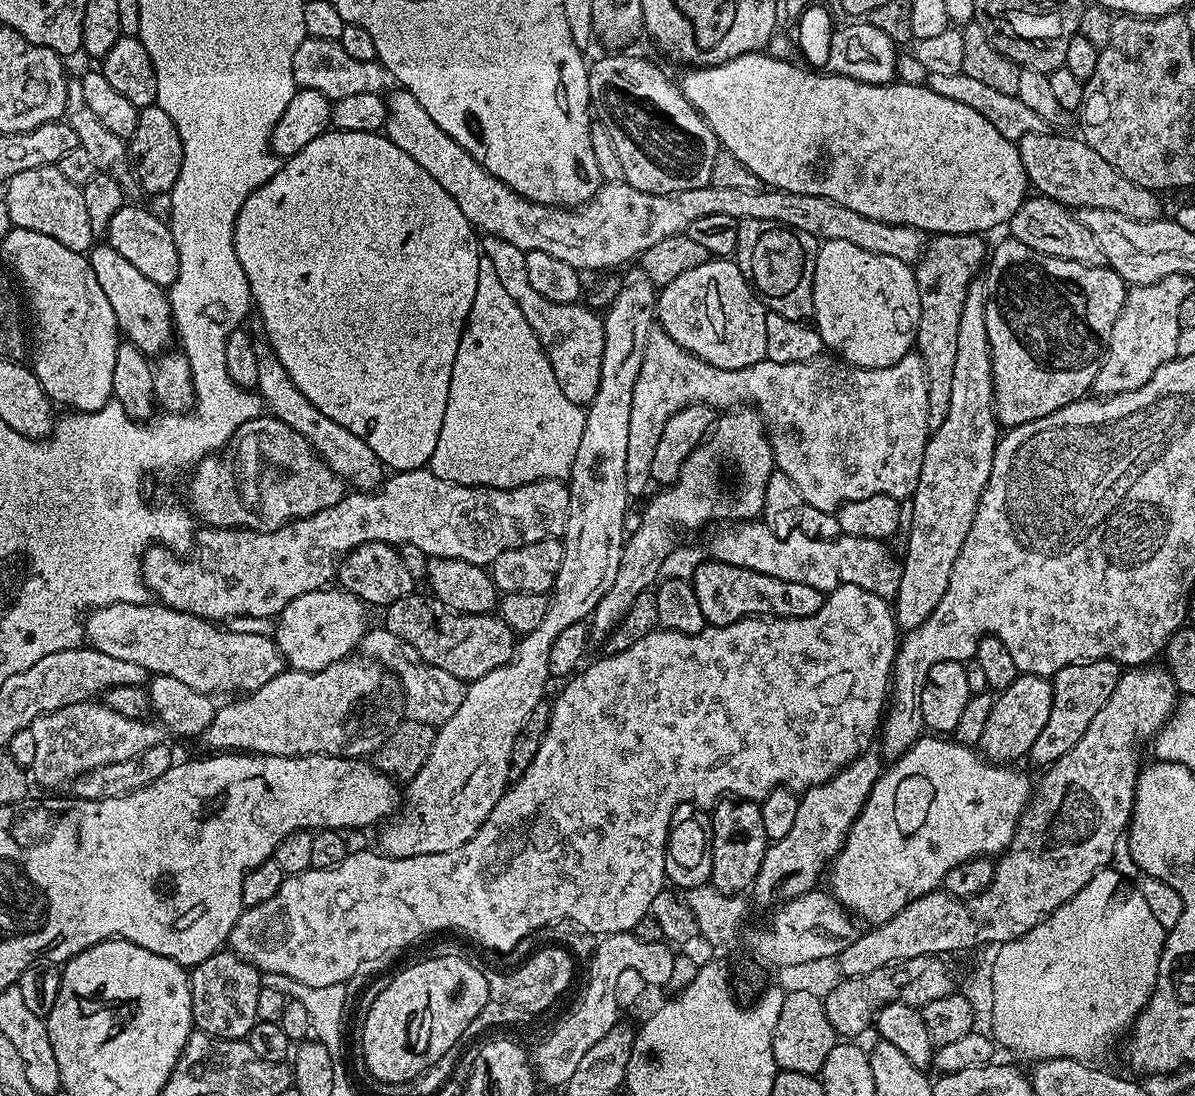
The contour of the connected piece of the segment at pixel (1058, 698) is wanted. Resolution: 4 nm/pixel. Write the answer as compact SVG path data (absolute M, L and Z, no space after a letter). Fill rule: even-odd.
M1086 660L1082 664L1062 666L1062 670L1051 677L1050 719L1042 729L1042 734L1038 734L1027 759L1040 764L1039 766L1047 766L1062 758L1062 754L1066 754L1066 750L1070 750L1074 742L1078 742L1078 738L1086 734L1090 722L1094 722L1094 714L1098 714L1098 710L1106 706L1106 698L1114 694L1114 686L1118 686L1121 671L1121 665L1115 660Z

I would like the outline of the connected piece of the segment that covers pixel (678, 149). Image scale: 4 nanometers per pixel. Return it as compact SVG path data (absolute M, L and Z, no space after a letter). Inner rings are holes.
M604 56L601 60L591 61L588 64L588 98L595 119L607 126L610 138L614 142L614 150L618 150L618 158L622 161L622 174L627 184L655 196L672 196L676 192L698 190L712 183L714 158L722 150L720 143L716 141L714 130L710 130L710 126L700 116L699 110L684 97L684 91L680 89L679 83L675 79L671 80L658 65L651 64L640 56Z

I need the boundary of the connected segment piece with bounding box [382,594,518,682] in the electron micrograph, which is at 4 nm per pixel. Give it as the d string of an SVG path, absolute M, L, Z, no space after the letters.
M431 594L398 598L398 602L387 605L383 612L383 627L402 638L405 644L414 646L421 660L465 682L482 678L482 674L490 674L490 670L511 660L518 643L512 628L499 615L462 616L448 611L448 607Z

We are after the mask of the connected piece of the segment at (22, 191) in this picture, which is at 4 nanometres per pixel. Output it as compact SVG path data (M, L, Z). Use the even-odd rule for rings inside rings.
M57 165L24 170L7 181L5 188L4 199L10 209L13 227L46 234L75 253L87 253L93 247L96 233L87 217L83 189L63 177Z

